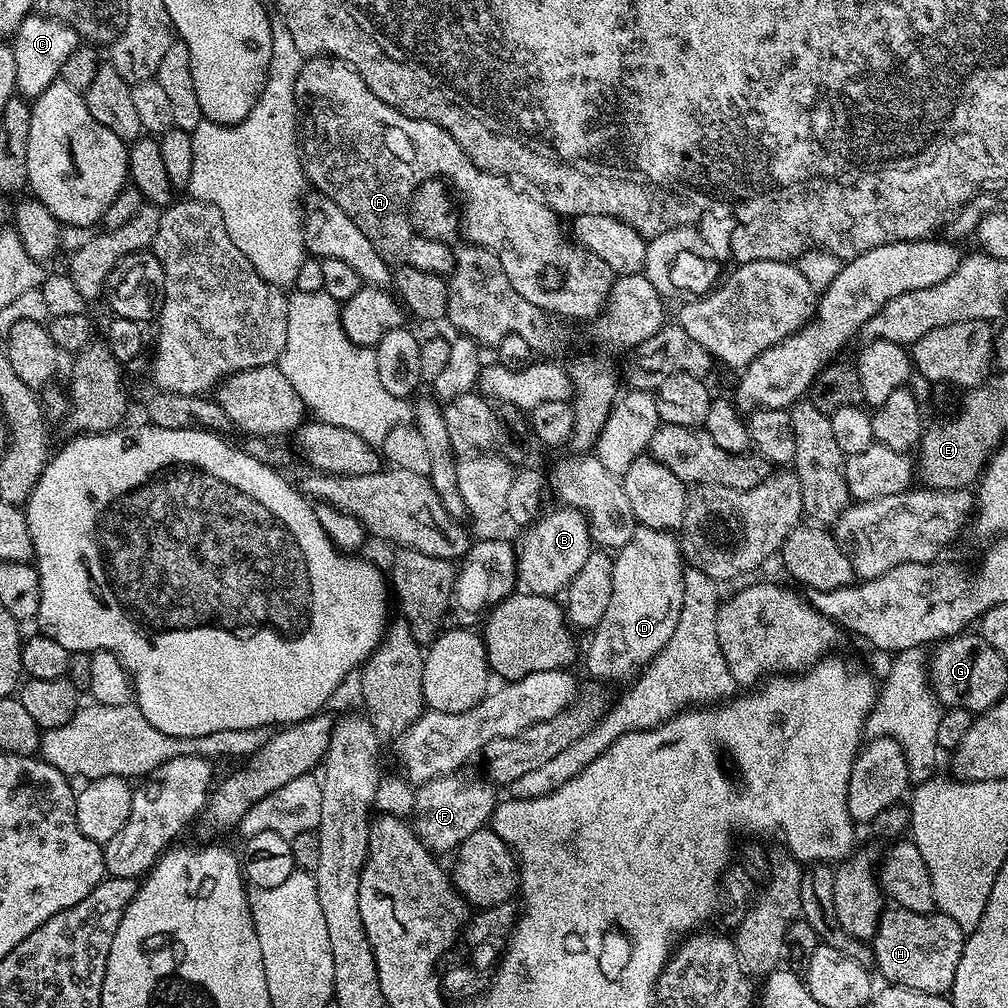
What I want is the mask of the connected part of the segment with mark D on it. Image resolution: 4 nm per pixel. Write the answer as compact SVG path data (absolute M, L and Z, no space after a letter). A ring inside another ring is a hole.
M637 527L630 542L626 542L626 546L618 550L612 565L614 566L614 590L610 594L610 606L606 606L606 614L602 622L598 622L598 626L591 633L592 641L588 644L588 657L584 660L589 674L597 676L600 680L624 680L627 676L632 678L645 665L651 663L674 634L683 606L686 565L680 554L680 541L672 532Z

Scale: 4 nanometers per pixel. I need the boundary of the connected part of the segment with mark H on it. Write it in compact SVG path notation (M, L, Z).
M888 906L880 913L878 930L870 941L874 968L888 979L885 981L889 985L942 996L951 993L954 986L965 939L958 922L944 912L914 914L905 908Z

